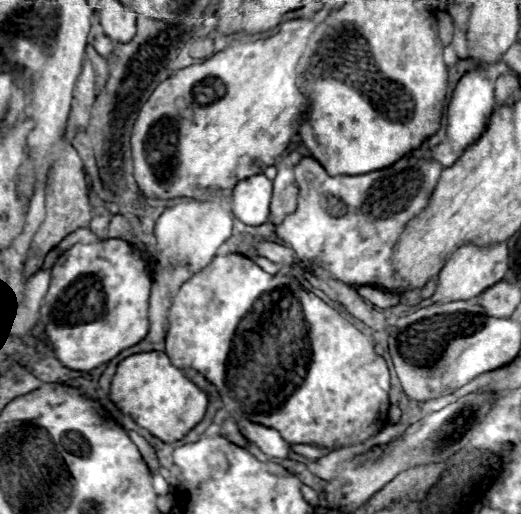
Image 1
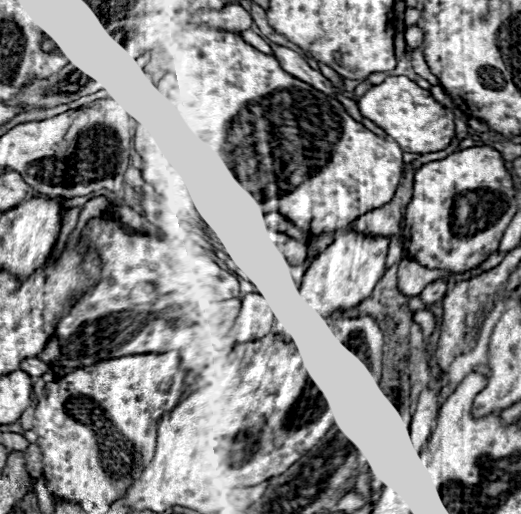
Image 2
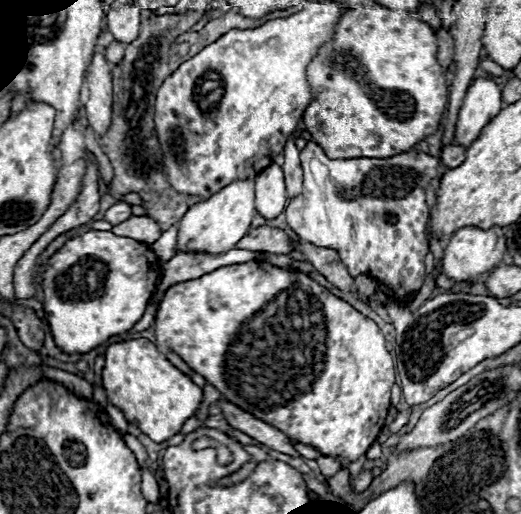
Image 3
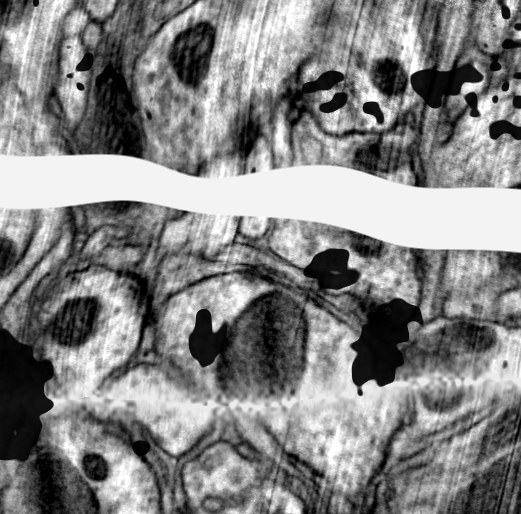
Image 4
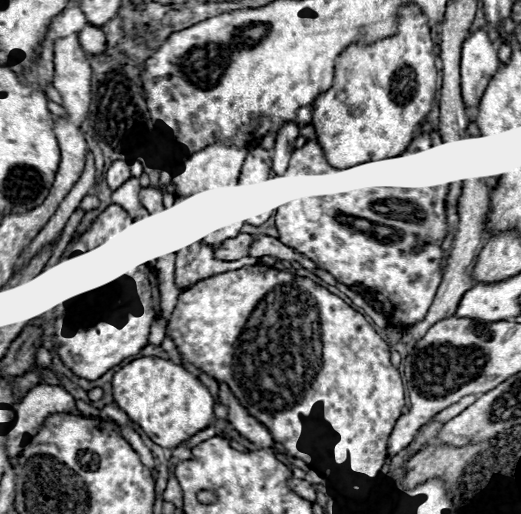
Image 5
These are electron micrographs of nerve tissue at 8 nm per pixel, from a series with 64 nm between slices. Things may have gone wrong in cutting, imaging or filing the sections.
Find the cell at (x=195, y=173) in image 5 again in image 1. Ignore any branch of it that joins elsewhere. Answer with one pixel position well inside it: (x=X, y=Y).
(x=189, y=235)

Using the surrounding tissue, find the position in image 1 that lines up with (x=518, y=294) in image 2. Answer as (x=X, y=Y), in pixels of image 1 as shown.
(x=19, y=230)

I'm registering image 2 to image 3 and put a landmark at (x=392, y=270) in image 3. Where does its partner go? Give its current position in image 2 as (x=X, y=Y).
(x=120, y=240)

